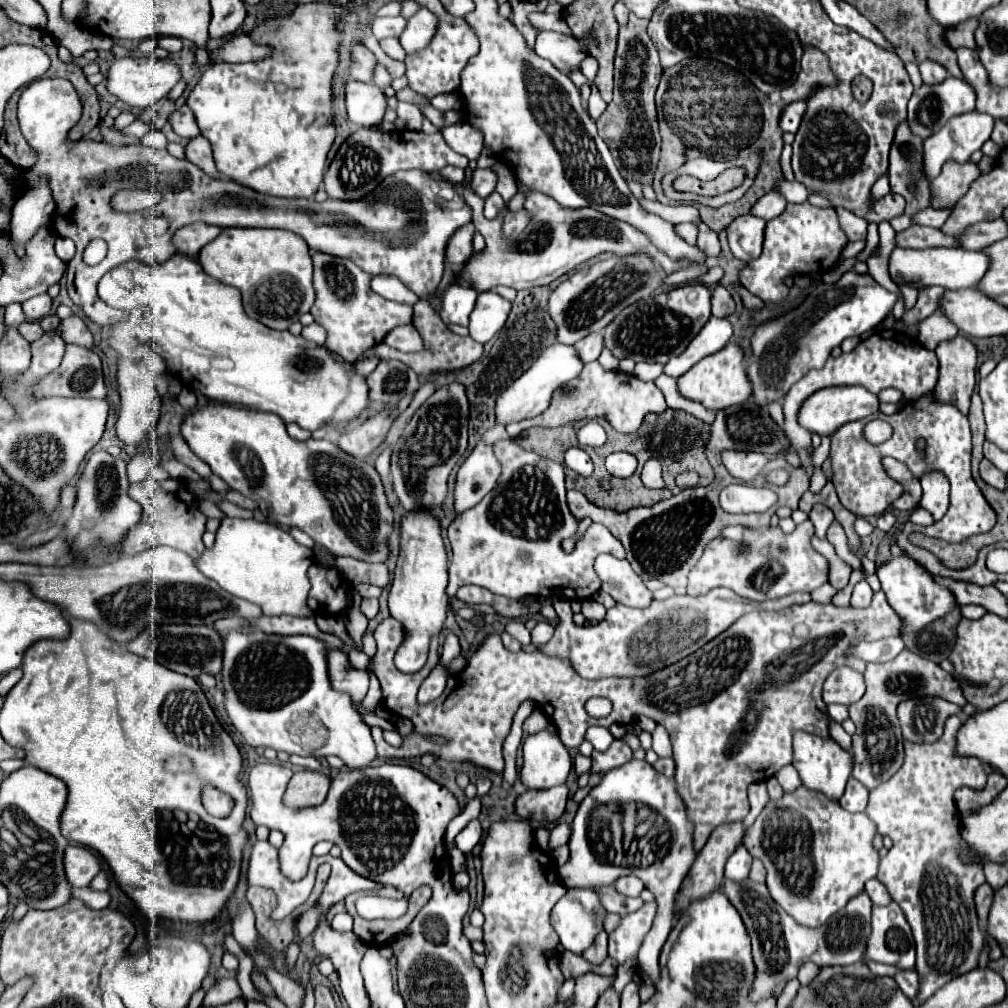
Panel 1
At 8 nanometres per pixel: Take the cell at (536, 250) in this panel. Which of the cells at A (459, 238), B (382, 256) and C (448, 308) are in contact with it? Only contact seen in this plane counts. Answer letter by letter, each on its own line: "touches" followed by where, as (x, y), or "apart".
A: touches (467, 262)
B: touches (472, 213)
C: touches (469, 285)

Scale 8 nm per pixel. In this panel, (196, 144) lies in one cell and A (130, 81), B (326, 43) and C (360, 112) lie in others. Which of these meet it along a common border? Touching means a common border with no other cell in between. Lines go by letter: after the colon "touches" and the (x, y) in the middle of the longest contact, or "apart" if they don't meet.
A: apart
B: touches (212, 154)
C: apart

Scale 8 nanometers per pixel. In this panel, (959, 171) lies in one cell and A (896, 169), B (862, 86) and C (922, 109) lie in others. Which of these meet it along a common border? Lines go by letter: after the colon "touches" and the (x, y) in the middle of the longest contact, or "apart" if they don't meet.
A: touches (932, 193)
B: apart
C: apart

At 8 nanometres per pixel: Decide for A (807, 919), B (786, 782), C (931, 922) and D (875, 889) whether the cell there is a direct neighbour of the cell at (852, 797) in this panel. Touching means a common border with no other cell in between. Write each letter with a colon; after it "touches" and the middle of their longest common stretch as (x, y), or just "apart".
A: touches (847, 810)
B: apart
C: touches (867, 802)
D: apart

